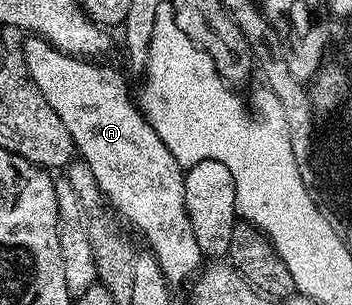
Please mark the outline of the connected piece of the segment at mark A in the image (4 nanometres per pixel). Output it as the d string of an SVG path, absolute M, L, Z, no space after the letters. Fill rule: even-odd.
M27 36L23 40L22 54L30 79L40 89L60 121L64 122L68 133L72 134L79 158L89 165L107 202L123 220L130 220L142 231L150 245L151 254L157 257L157 263L171 286L177 287L186 280L189 282L201 268L204 256L192 230L187 206L184 205L185 174L160 135L147 122L135 100L133 103L123 75L112 67L94 65L92 63L95 62L91 60L64 54L47 43L42 36Z

